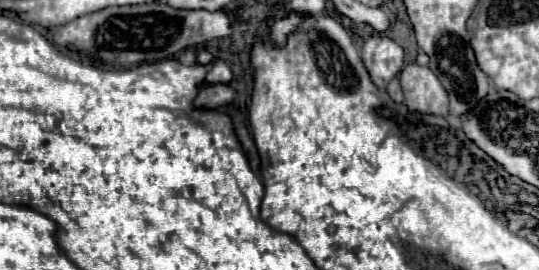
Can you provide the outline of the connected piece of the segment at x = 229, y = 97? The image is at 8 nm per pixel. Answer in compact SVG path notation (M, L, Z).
M203 85L197 95L199 107L221 107L231 103L235 97L235 91L229 85Z

